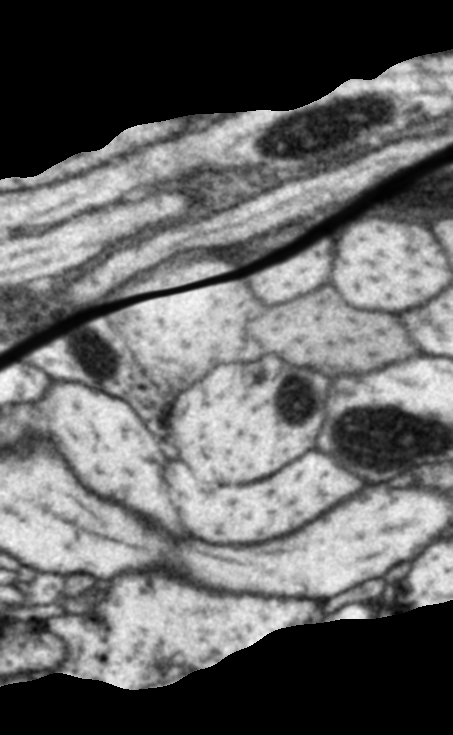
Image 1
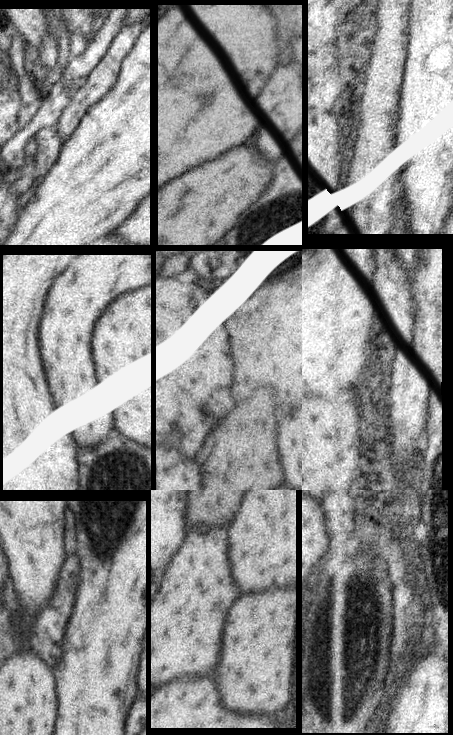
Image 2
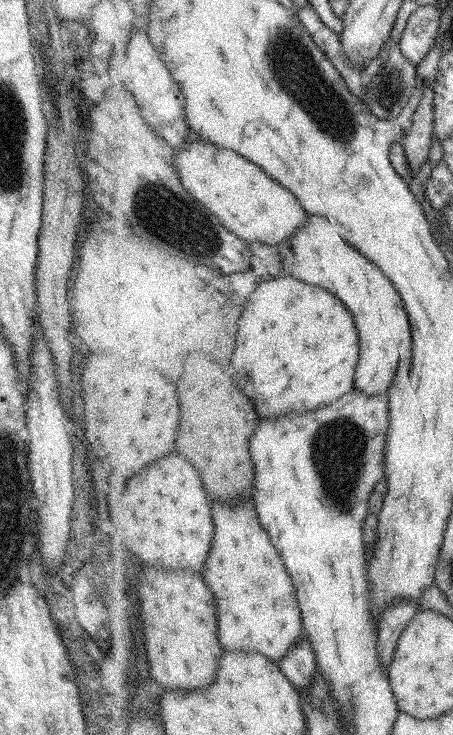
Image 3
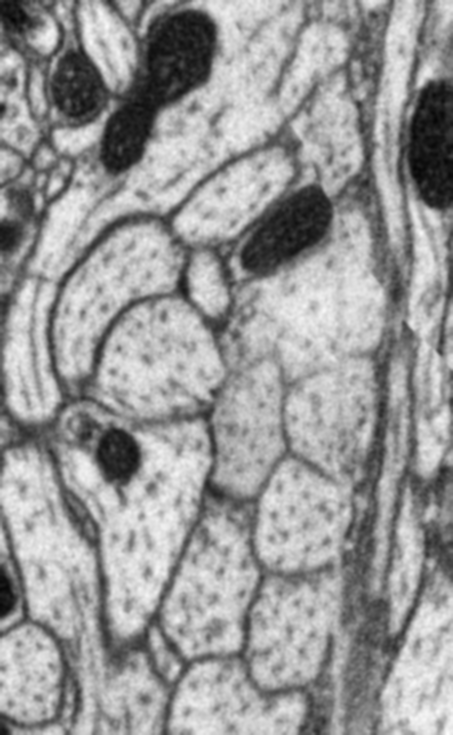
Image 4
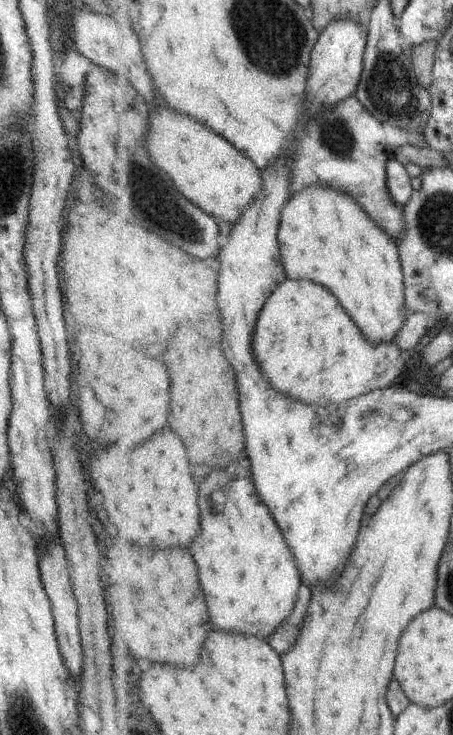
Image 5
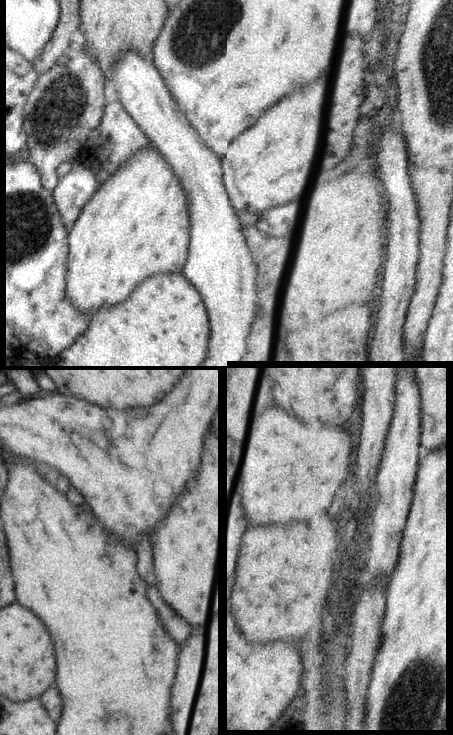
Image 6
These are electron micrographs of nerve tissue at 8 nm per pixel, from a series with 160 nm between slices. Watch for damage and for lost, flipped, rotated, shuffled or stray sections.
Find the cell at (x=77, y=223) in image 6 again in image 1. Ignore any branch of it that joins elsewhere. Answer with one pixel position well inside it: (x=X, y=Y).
(x=248, y=513)

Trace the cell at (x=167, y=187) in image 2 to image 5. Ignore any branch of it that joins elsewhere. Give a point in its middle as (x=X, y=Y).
(x=208, y=170)

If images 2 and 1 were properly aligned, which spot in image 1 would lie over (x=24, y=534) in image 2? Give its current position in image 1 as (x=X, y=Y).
(x=426, y=516)

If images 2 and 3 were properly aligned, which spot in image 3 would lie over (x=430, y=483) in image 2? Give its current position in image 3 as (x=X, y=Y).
(x=24, y=461)

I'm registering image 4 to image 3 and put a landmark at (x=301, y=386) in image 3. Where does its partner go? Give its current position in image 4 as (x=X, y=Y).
(x=154, y=406)

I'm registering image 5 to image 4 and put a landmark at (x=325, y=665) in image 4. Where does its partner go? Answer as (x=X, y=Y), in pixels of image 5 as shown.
(x=134, y=655)

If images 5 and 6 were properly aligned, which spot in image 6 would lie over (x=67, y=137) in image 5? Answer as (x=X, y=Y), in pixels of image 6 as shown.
(x=370, y=127)

